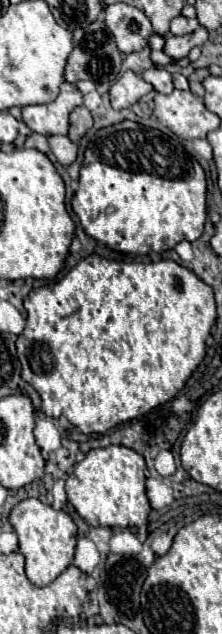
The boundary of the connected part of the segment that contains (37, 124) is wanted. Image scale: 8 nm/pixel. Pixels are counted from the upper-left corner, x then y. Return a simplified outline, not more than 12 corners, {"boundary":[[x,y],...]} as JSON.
{"boundary":[[72,83],[46,105],[22,109],[40,135],[66,135],[68,115],[84,95]]}

